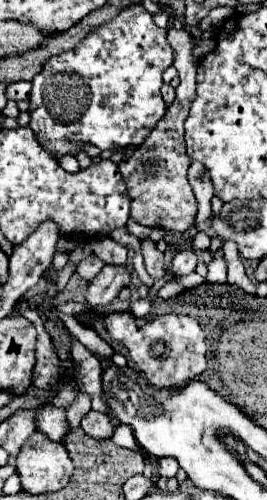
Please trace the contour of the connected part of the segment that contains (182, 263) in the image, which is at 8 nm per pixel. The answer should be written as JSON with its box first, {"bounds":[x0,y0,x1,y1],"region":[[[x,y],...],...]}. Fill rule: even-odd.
{"bounds":[172,250,198,276],"region":[[[182,250],[172,260],[172,274],[176,274],[176,276],[192,274],[196,270],[196,262],[198,262],[198,258],[196,258],[194,250]]]}

